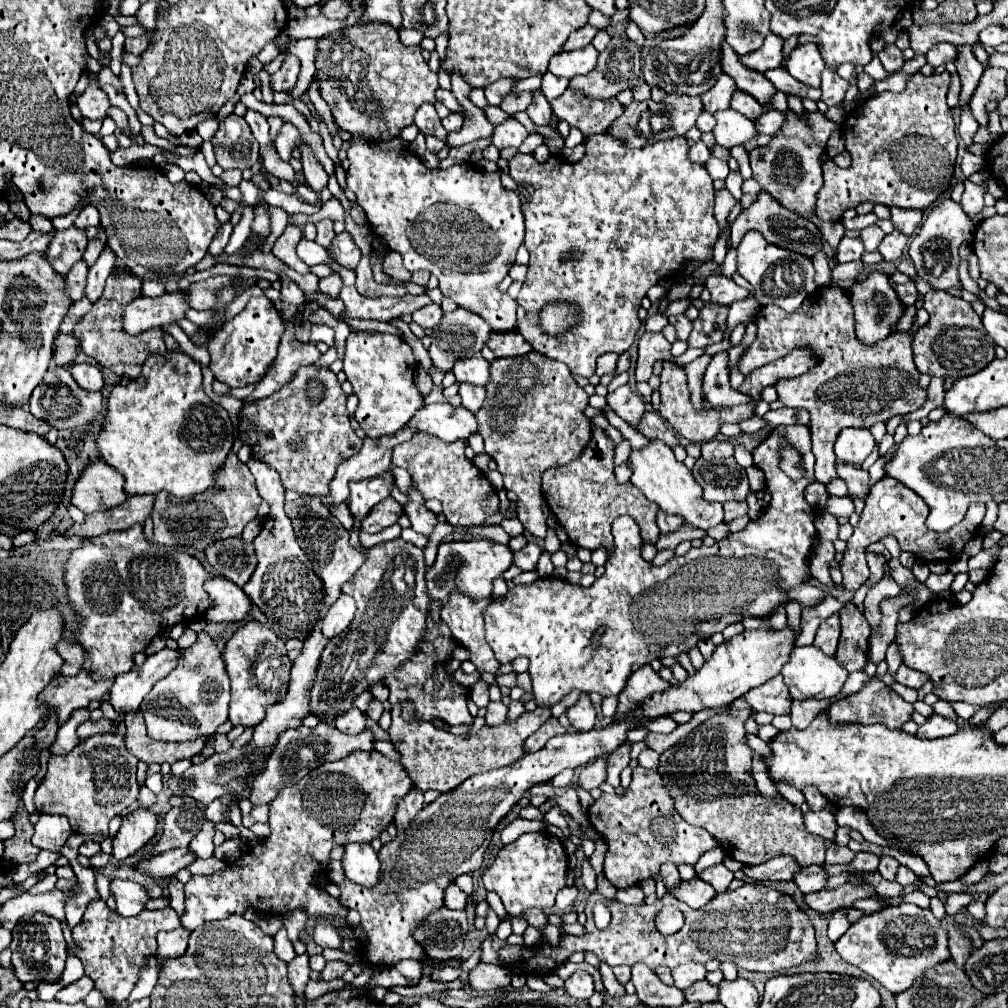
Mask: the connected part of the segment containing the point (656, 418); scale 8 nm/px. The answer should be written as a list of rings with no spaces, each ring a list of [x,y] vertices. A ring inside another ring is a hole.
[[[649,410],[649,412],[643,414],[643,420],[639,422],[639,428],[637,428],[637,430],[639,430],[643,436],[647,436],[647,438],[659,438],[659,440],[663,440],[663,442],[669,444],[671,448],[677,446],[675,434],[665,426],[665,422],[661,420],[661,416],[659,416],[657,412],[653,412],[653,410]]]

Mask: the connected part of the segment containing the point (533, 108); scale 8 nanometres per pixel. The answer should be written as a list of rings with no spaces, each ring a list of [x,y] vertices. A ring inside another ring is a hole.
[[[533,90],[533,102],[531,102],[527,114],[529,114],[529,118],[533,120],[535,126],[549,126],[551,124],[549,102],[539,90]]]

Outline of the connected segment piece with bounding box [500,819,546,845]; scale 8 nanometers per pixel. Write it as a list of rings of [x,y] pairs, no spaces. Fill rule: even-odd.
[[[516,819],[501,831],[501,842],[507,845],[515,841],[521,834],[541,830],[546,830],[546,824],[543,821]]]

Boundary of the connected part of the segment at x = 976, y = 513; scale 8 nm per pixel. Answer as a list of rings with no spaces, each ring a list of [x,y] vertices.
[[[885,476],[877,484],[873,484],[873,490],[869,490],[869,494],[865,498],[865,510],[861,512],[861,520],[855,526],[851,538],[847,540],[843,560],[839,562],[839,570],[843,574],[841,586],[845,590],[853,590],[853,592],[861,588],[861,584],[867,580],[867,574],[869,574],[869,566],[867,566],[863,550],[875,542],[881,542],[887,536],[895,538],[903,552],[911,552],[919,560],[925,560],[925,562],[955,560],[963,552],[965,544],[977,534],[977,528],[981,526],[983,516],[985,516],[985,504],[971,504],[967,510],[967,518],[963,518],[955,528],[951,528],[949,532],[943,532],[943,534],[931,532],[925,526],[927,514],[929,514],[929,508],[923,502],[923,498],[917,496],[915,492],[911,492],[909,488],[905,488],[901,482]]]

